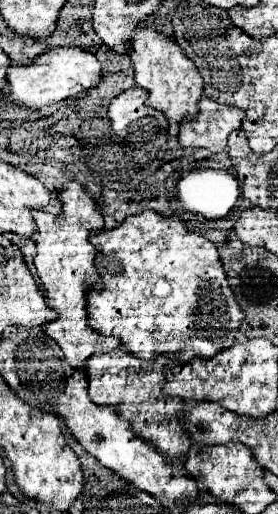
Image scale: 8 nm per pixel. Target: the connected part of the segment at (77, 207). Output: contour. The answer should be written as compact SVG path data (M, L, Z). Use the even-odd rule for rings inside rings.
M67 182L65 188L59 192L59 200L63 202L63 214L59 216L33 212L33 218L37 220L37 228L39 228L35 234L35 244L39 252L37 274L49 298L47 304L55 312L59 312L59 320L47 324L45 332L61 346L65 360L73 368L83 368L93 354L111 352L119 348L121 342L117 338L107 338L103 334L97 334L87 324L87 290L93 290L99 286L99 274L93 266L95 248L89 242L89 236L103 230L103 216L97 204L87 196L87 192L77 182Z

